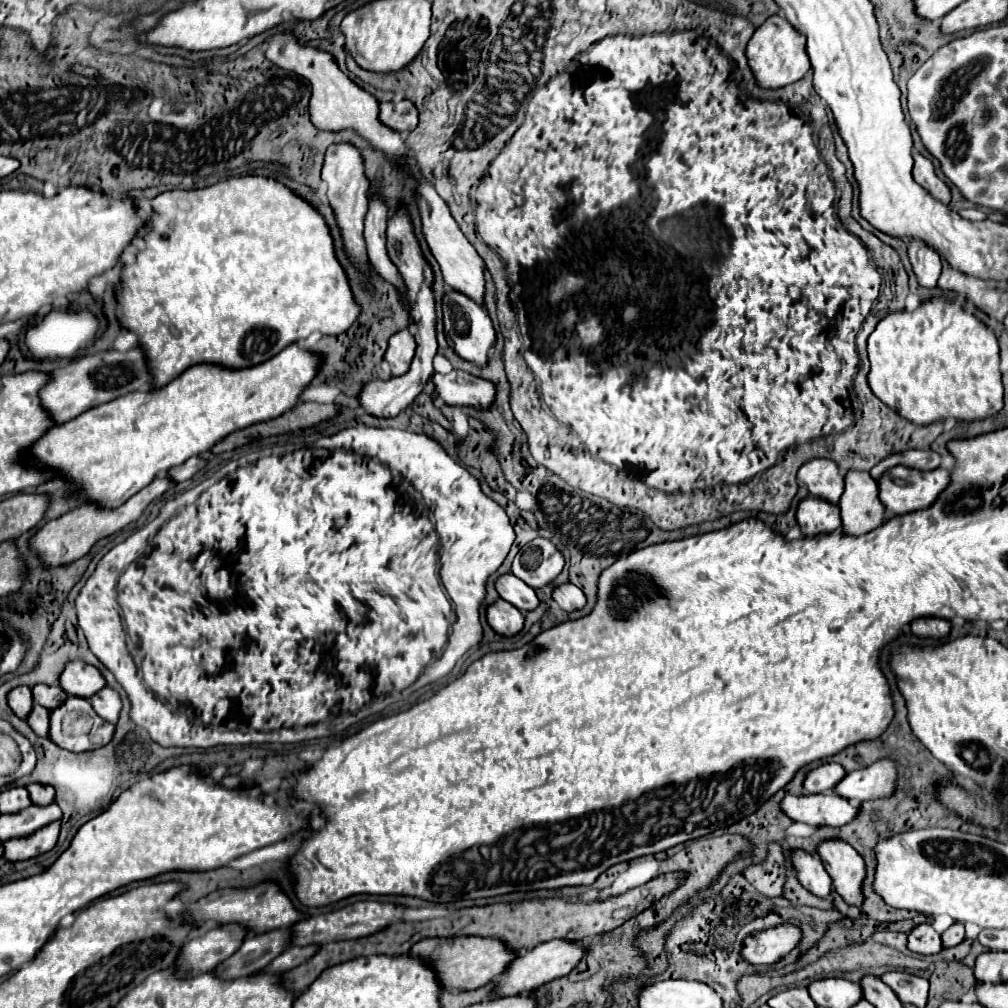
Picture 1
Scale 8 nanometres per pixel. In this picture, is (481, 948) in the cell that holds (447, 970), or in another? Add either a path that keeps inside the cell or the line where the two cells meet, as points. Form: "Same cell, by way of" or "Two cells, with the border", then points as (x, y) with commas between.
Same cell, by way of (447, 968)

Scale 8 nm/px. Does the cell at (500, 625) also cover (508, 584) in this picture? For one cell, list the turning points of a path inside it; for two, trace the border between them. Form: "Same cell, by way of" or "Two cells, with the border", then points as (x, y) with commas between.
Two cells, with the border (500, 598), (511, 603), (516, 609), (525, 614)

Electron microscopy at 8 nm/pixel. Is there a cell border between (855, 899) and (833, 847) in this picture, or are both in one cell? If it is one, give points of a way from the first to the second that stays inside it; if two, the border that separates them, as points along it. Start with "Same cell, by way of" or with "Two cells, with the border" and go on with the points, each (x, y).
Same cell, by way of (840, 873)

